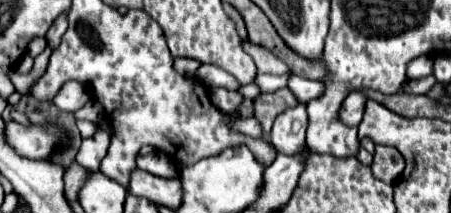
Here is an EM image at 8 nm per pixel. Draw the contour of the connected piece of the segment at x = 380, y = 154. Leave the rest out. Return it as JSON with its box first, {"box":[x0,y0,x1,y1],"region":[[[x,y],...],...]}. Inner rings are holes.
{"box":[371,146,405,184],"region":[[[375,146],[373,166],[371,166],[375,178],[379,178],[385,184],[393,184],[403,172],[403,168],[405,168],[405,162],[399,150],[391,146]]]}

